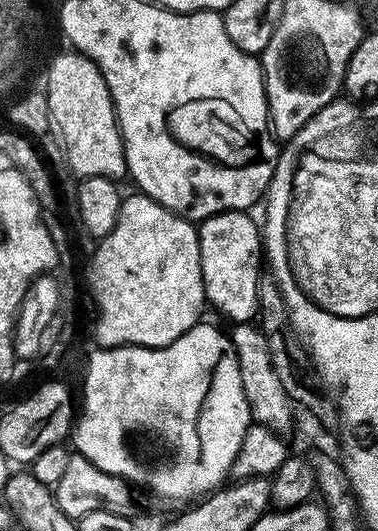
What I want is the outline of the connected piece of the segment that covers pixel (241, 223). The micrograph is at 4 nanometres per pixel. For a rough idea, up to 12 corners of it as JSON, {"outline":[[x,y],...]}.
{"outline":[[222,211],[197,229],[207,304],[259,314],[259,224]]}

